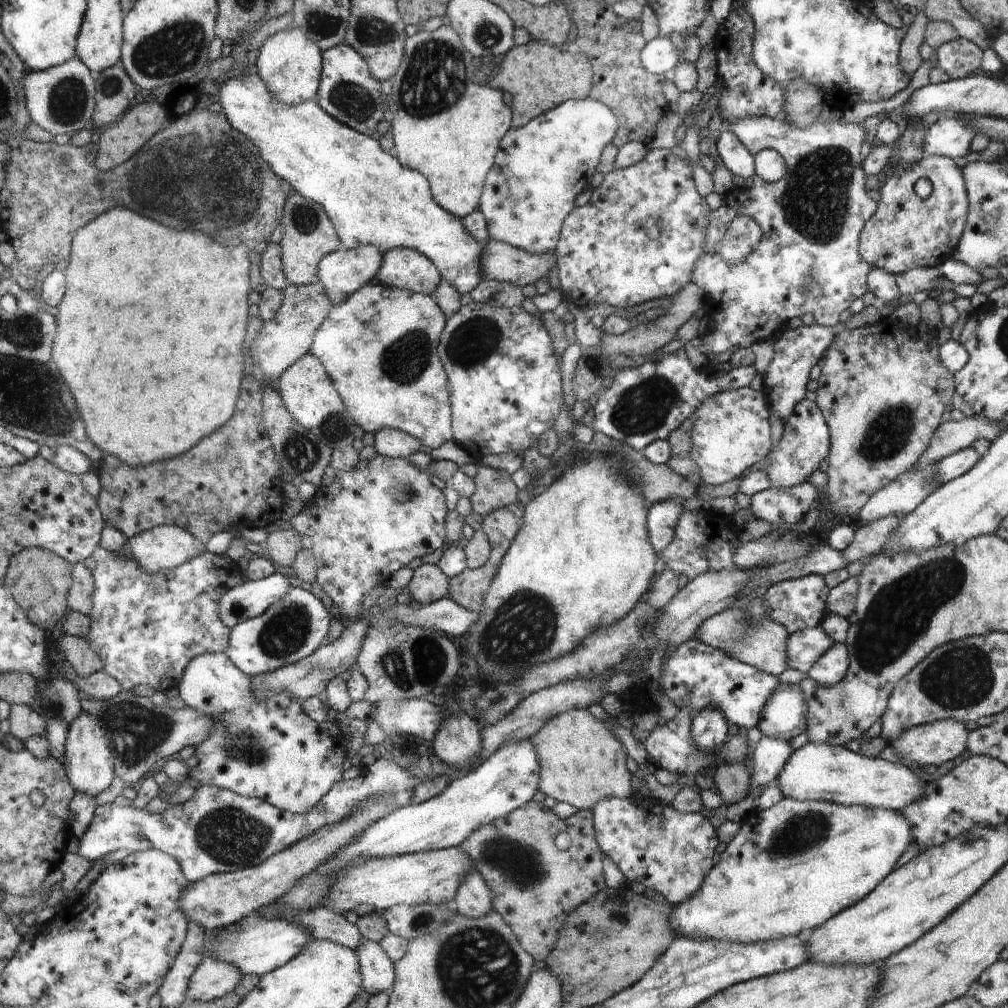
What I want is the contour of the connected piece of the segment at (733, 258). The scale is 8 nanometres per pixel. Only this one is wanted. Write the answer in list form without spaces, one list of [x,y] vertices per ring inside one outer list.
[[[744,214],[738,215],[722,237],[717,252],[730,265],[743,263],[758,246],[762,231],[756,221]]]

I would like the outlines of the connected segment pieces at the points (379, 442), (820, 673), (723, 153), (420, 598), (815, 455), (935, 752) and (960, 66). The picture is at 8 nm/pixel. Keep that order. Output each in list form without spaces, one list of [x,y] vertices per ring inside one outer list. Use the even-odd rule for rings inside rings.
[[[383,428],[374,433],[375,449],[378,455],[394,458],[408,458],[422,447],[417,438],[407,432]]]
[[[834,643],[808,671],[808,677],[820,686],[832,686],[849,670],[849,649],[846,644]]]
[[[725,131],[717,143],[717,154],[726,168],[738,176],[752,178],[756,172],[756,159],[731,131]]]
[[[426,563],[414,569],[405,599],[412,604],[427,605],[449,596],[449,577],[438,565]],[[410,596],[410,598],[406,598]]]
[[[801,400],[794,409],[793,416],[786,420],[780,442],[764,458],[761,470],[766,472],[774,488],[796,486],[808,481],[810,476],[818,470],[820,462],[828,456],[828,448],[830,448],[830,433],[820,407],[816,401]]]
[[[948,719],[915,726],[913,729],[900,734],[900,737],[889,745],[894,748],[894,754],[900,756],[901,759],[912,760],[921,766],[934,765],[940,767],[940,764],[954,760],[958,754],[962,754],[962,750],[967,748],[967,741],[966,728],[962,728],[960,722]]]
[[[958,37],[936,50],[937,65],[950,79],[964,79],[980,72],[983,51],[970,40]]]

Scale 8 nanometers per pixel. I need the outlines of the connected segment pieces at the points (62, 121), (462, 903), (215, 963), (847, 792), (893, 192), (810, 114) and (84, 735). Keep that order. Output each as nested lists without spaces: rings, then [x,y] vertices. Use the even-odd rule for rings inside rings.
[[[79,55],[48,70],[30,70],[24,88],[33,122],[53,135],[67,134],[71,137],[93,127],[97,108],[97,76]]]
[[[474,868],[461,883],[452,909],[468,918],[480,918],[493,911],[492,890],[484,877]]]
[[[206,957],[190,980],[188,994],[196,1000],[210,1002],[236,991],[242,977],[238,966]]]
[[[808,742],[790,755],[778,782],[786,798],[866,808],[882,807],[900,812],[922,799],[926,792],[926,783],[904,764],[885,761],[880,756],[867,757],[843,746],[815,742]]]
[[[924,155],[921,160],[913,161],[912,164],[897,166],[894,163],[888,171],[888,176],[888,180],[879,190],[882,200],[878,204],[878,210],[864,224],[860,233],[860,256],[868,264],[893,275],[917,268],[940,266],[946,260],[952,259],[950,254],[957,250],[958,240],[961,240],[962,234],[965,233],[969,216],[969,192],[966,190],[965,178],[962,178],[960,168],[956,168],[956,164],[950,158]],[[922,178],[930,180],[932,184],[932,192],[926,199],[919,197],[914,188],[916,182]]]
[[[804,78],[786,84],[787,102],[784,110],[788,123],[796,127],[806,127],[814,123],[820,110],[824,108],[823,92]]]
[[[84,712],[72,724],[66,754],[68,760],[65,762],[65,765],[70,782],[72,782],[78,793],[98,796],[98,794],[106,792],[112,786],[112,782],[116,780],[113,748],[109,744],[108,736],[96,716]]]

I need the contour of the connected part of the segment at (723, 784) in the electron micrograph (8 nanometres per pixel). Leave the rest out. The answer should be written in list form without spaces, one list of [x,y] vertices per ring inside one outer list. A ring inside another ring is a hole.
[[[744,762],[721,763],[712,774],[723,804],[736,804],[749,794],[751,774]]]

